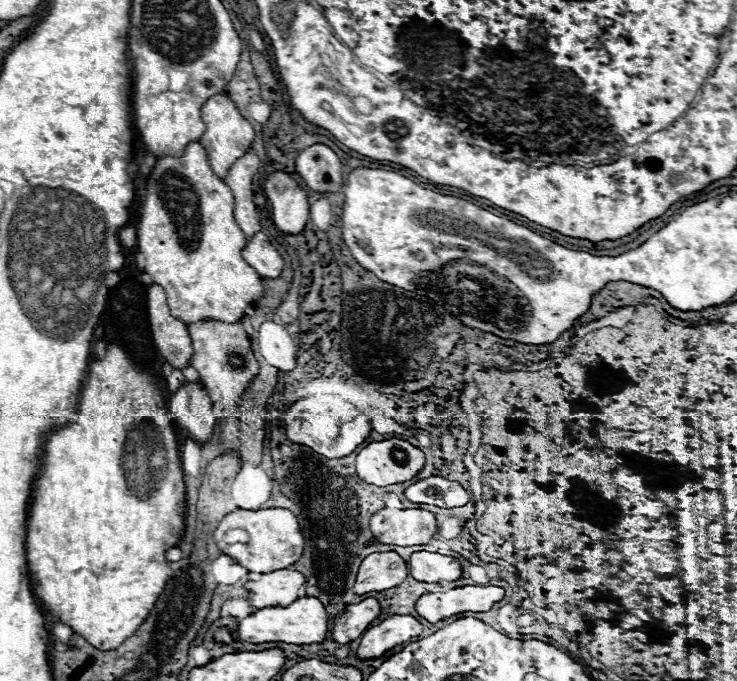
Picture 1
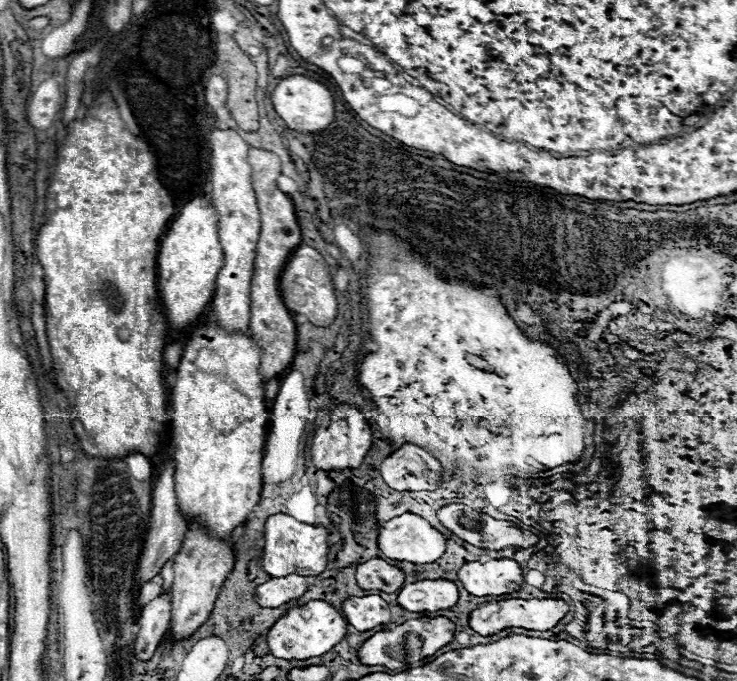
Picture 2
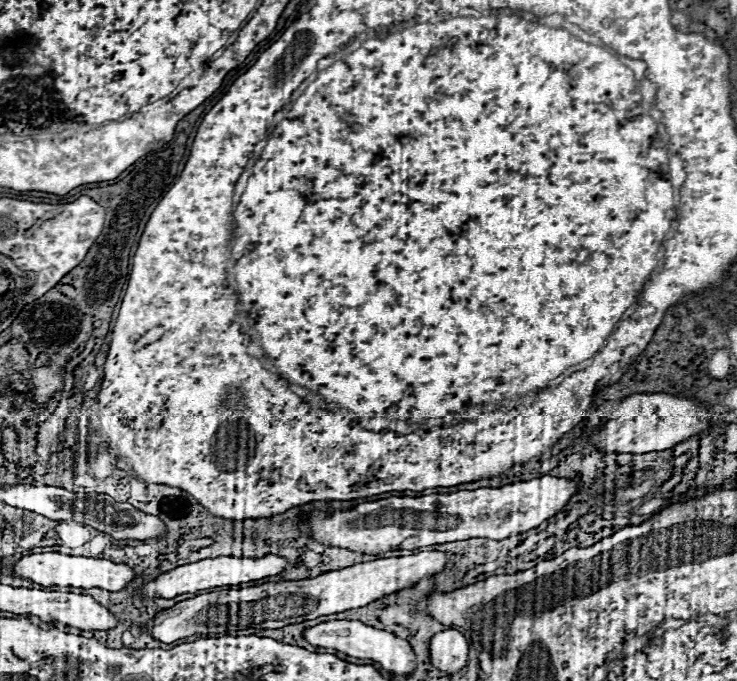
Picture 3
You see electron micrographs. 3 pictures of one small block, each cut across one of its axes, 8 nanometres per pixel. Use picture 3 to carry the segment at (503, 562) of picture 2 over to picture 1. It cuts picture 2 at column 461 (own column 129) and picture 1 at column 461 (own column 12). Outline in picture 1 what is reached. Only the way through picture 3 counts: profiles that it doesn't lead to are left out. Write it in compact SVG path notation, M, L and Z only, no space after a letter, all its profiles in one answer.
M414 552L408 562L412 578L420 582L454 582L462 576L462 564L438 552Z

